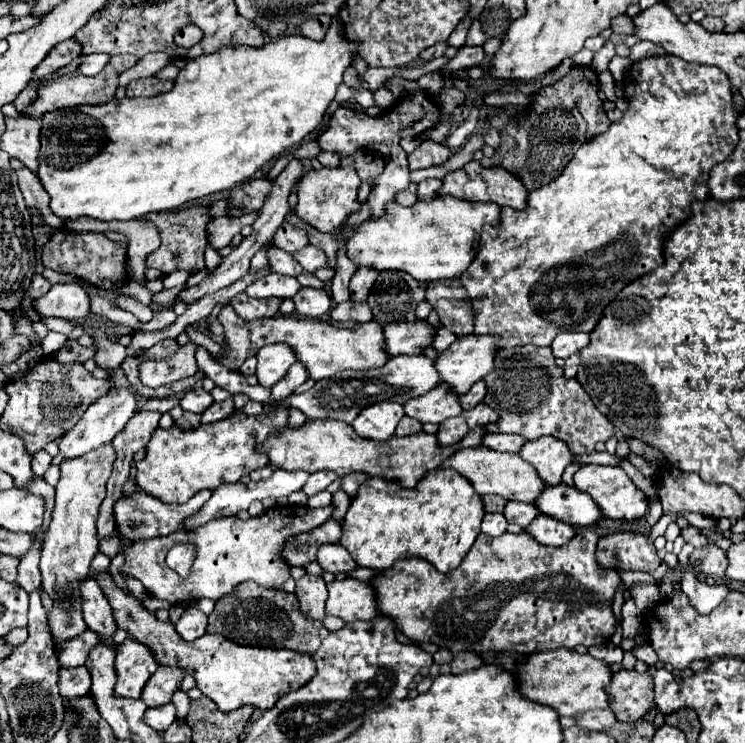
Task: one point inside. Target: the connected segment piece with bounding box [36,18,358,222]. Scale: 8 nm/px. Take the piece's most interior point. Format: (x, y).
(120, 161)

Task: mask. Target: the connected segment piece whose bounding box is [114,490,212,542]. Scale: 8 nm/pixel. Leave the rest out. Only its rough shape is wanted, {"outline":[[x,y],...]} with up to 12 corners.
{"outline":[[142,490],[114,506],[120,534],[128,540],[168,536],[212,492],[186,504],[162,504]]}

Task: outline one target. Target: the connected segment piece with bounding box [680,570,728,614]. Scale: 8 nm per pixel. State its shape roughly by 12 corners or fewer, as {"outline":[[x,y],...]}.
{"outline":[[690,570],[680,588],[690,604],[710,614],[728,596],[728,586],[700,582]]}

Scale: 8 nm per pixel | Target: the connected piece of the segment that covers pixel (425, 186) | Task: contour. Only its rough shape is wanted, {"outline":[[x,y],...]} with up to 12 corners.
{"outline":[[422,180],[416,190],[418,200],[434,198],[442,182]]}

